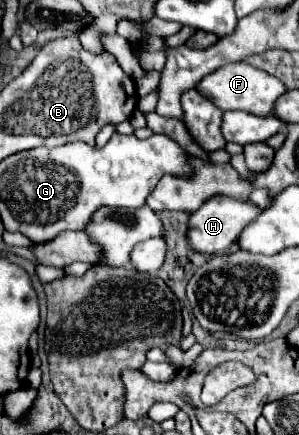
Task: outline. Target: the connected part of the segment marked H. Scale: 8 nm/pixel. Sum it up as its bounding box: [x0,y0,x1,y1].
[188,194,262,254]

